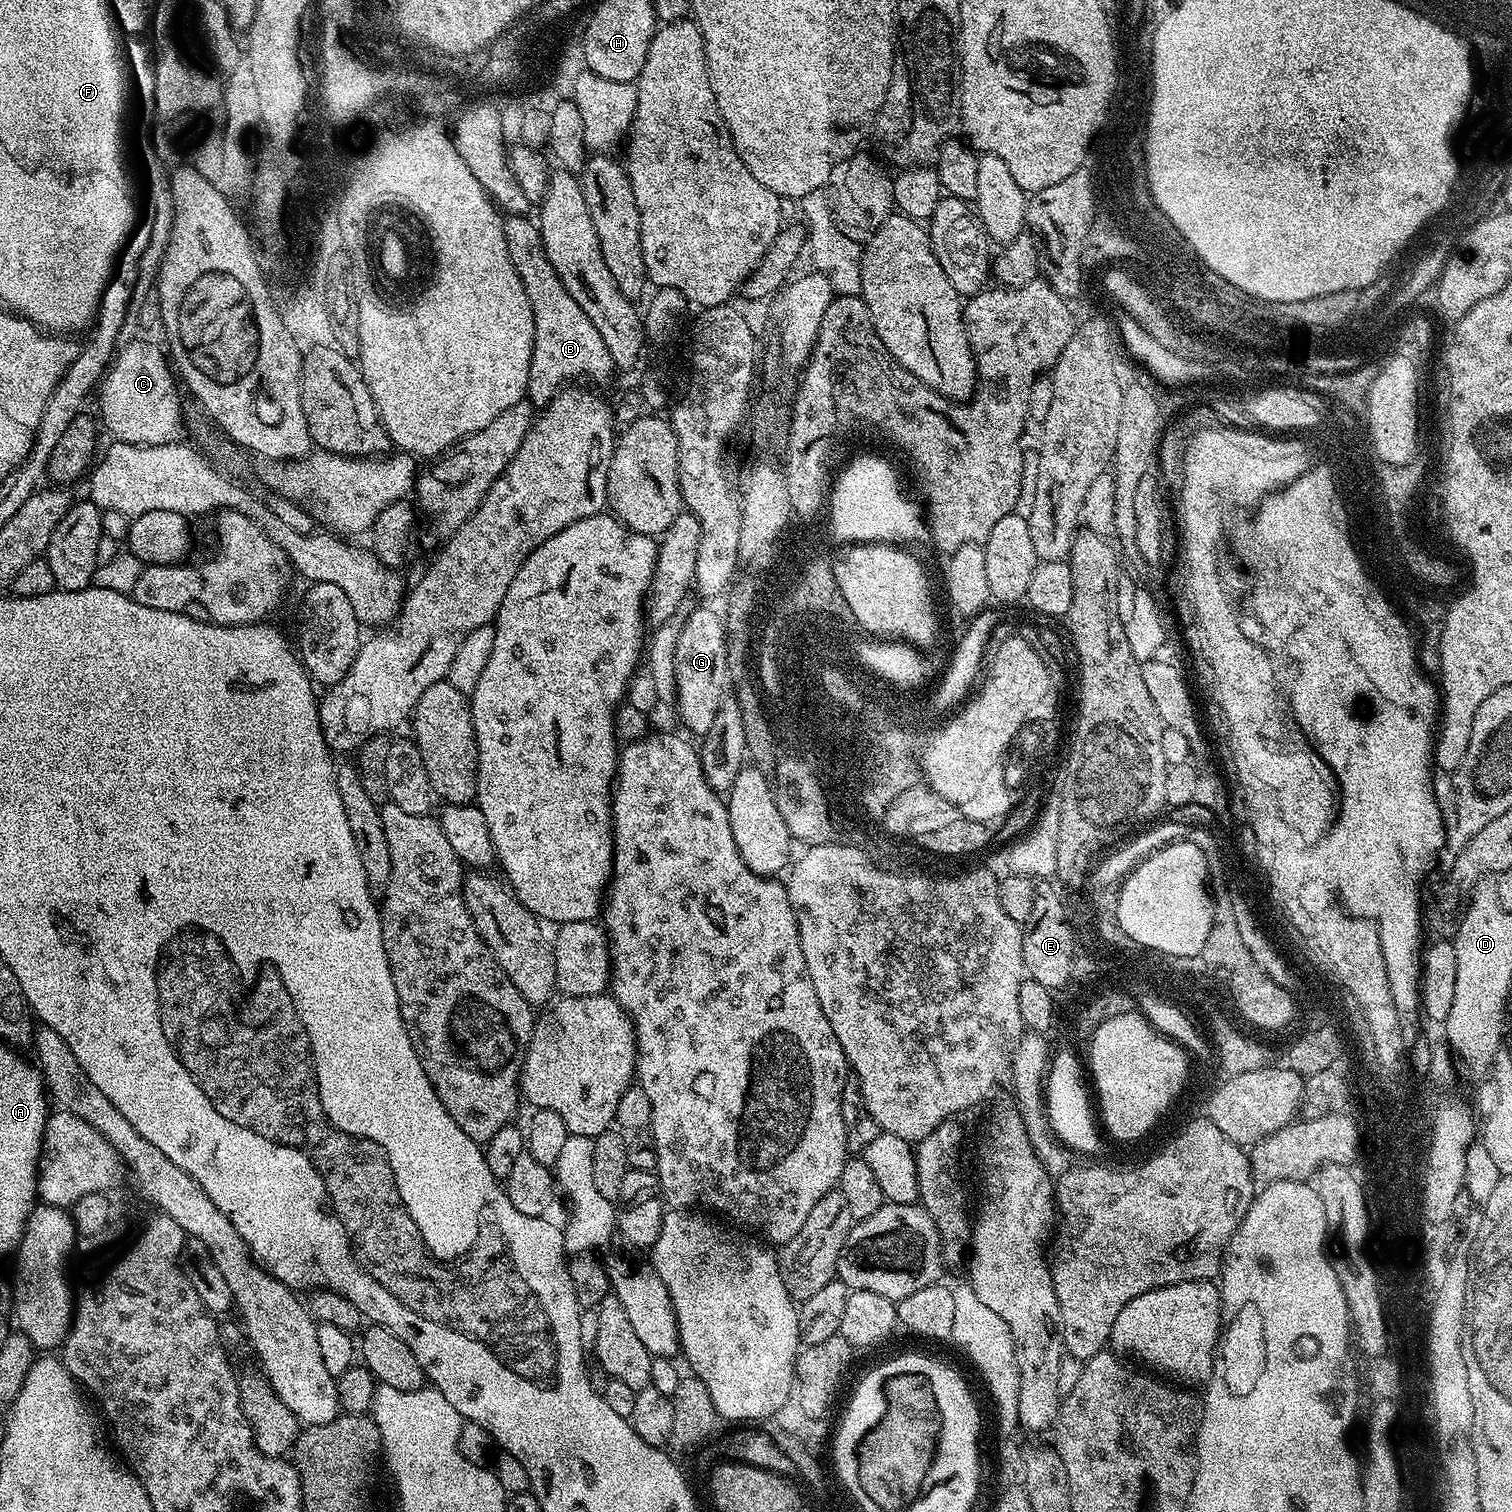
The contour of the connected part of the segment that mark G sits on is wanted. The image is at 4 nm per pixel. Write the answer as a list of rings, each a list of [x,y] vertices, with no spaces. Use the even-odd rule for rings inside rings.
[[[696,606],[696,609],[683,617],[681,633],[678,634],[676,663],[676,707],[678,720],[685,724],[691,735],[702,738],[714,726],[714,717],[718,715],[716,703],[719,699],[720,684],[723,684],[724,645],[722,626],[712,611]]]

